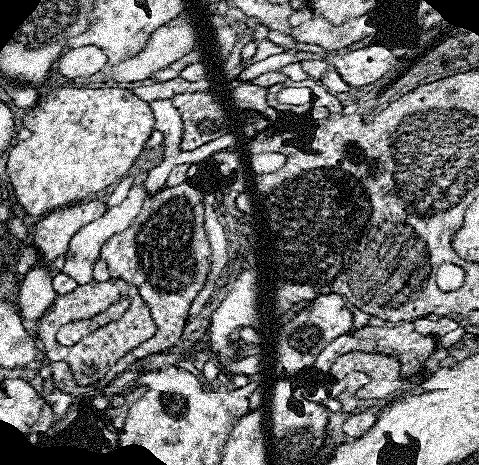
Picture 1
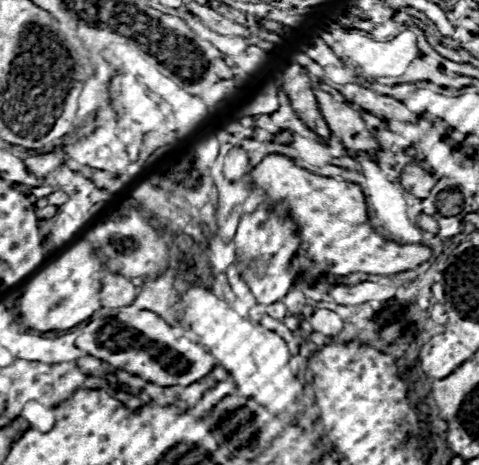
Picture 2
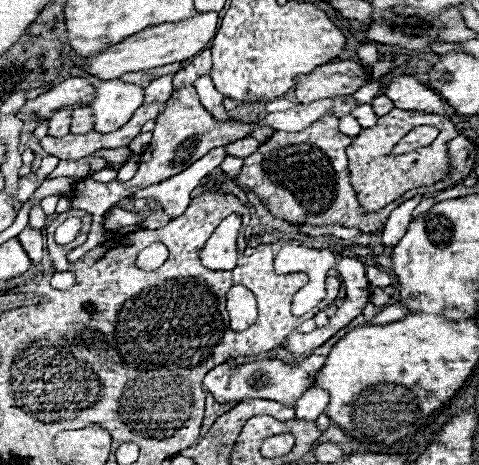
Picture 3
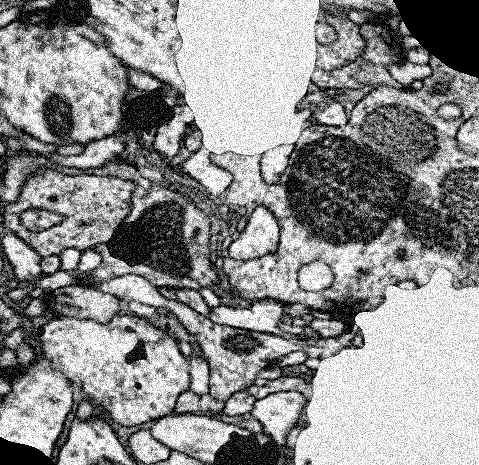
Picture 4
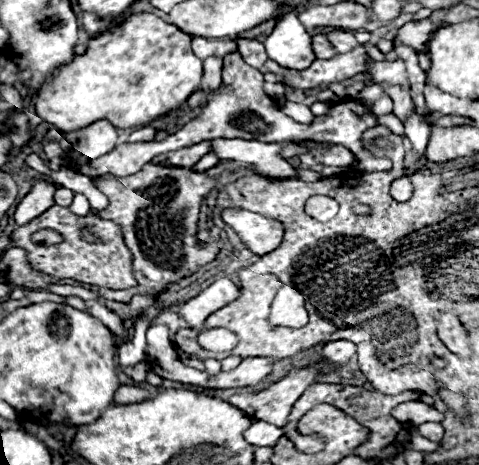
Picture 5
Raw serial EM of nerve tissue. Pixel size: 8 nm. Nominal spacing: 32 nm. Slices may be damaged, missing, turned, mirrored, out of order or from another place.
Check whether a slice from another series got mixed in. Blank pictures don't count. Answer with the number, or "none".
2

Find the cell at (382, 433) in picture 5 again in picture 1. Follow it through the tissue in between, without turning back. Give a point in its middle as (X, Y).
(411, 348)

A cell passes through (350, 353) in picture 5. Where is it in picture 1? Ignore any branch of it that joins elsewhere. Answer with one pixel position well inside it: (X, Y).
(295, 348)

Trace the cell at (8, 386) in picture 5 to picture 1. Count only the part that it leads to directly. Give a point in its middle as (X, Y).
(178, 436)

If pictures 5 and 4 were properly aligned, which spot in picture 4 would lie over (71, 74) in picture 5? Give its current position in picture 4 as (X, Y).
(71, 360)

